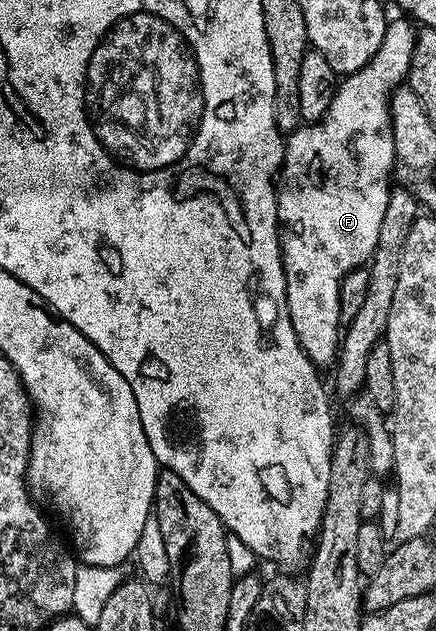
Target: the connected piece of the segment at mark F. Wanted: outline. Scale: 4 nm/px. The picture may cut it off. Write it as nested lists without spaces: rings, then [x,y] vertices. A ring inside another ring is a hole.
[[[391,18],[387,22],[386,36],[380,45],[380,49],[376,49],[372,61],[368,61],[368,65],[364,65],[364,69],[345,76],[339,82],[336,93],[332,97],[332,105],[328,105],[328,113],[324,113],[324,117],[319,119],[317,123],[306,123],[301,127],[297,127],[284,143],[282,169],[276,179],[276,190],[278,193],[278,226],[280,228],[282,264],[284,265],[284,277],[286,278],[288,313],[292,317],[292,329],[296,329],[296,337],[300,341],[304,353],[314,362],[315,367],[319,369],[325,369],[326,366],[329,368],[338,358],[340,328],[343,326],[343,321],[340,317],[340,285],[344,281],[344,277],[348,273],[352,273],[352,269],[369,264],[376,249],[376,241],[380,237],[380,224],[384,218],[384,209],[388,209],[388,197],[392,190],[390,175],[392,179],[396,171],[392,121],[390,120],[390,97],[394,94],[397,87],[403,86],[404,80],[410,74],[412,53],[414,52],[414,37],[416,34],[415,24],[409,18],[398,18],[402,19]]]

